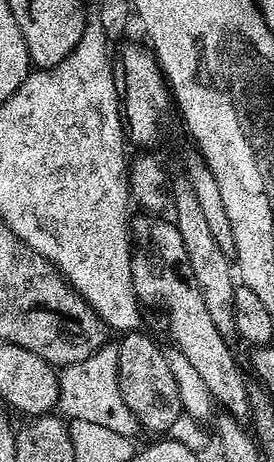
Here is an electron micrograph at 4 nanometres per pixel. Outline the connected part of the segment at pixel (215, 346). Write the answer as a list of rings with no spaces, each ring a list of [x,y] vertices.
[[[157,217],[154,223],[149,223],[142,229],[142,239],[139,239],[139,251],[145,254],[145,260],[134,262],[133,284],[138,300],[146,308],[162,307],[165,319],[169,322],[169,335],[172,346],[178,347],[191,361],[193,368],[198,371],[202,380],[211,389],[214,400],[221,403],[226,412],[233,418],[248,420],[251,415],[251,388],[245,384],[245,375],[233,356],[228,342],[215,329],[211,316],[203,303],[199,284],[192,272],[188,261],[187,249],[184,248],[183,237],[173,221]]]

